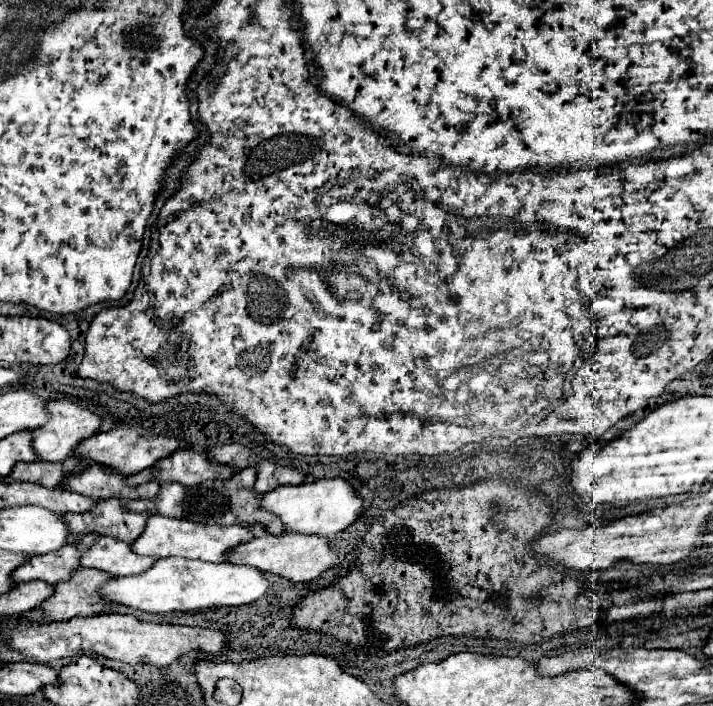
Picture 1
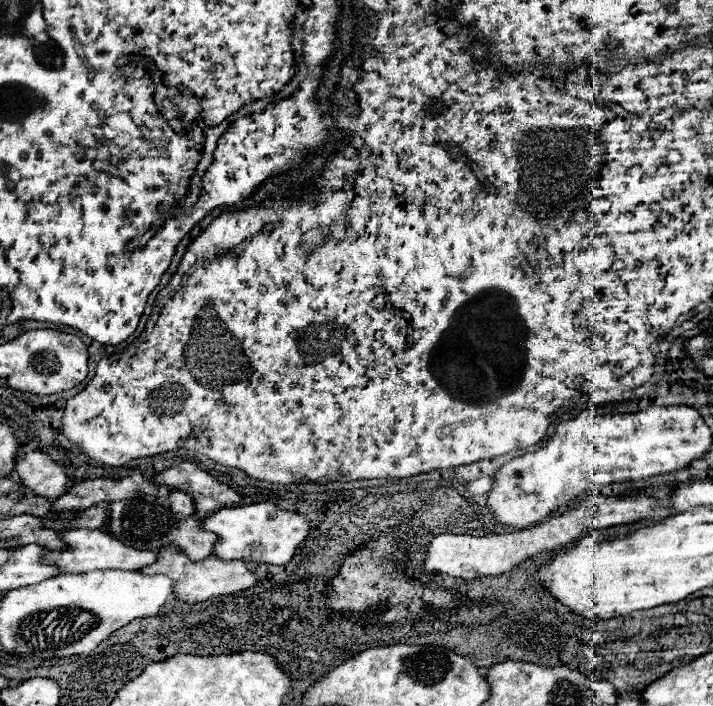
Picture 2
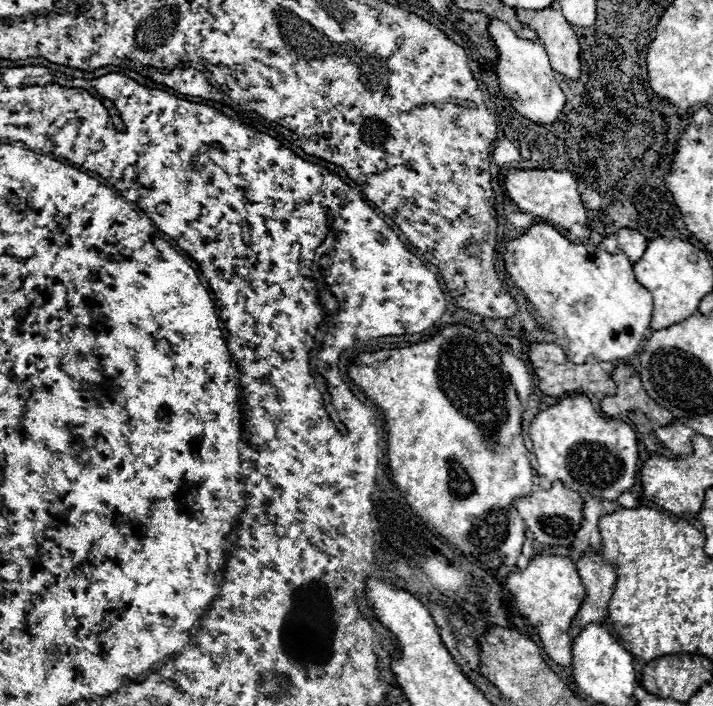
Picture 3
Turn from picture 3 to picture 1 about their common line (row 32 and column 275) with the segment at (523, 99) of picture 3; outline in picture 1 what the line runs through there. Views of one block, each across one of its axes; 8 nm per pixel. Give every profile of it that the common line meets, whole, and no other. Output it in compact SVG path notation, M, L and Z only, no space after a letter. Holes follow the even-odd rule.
M342 478L316 480L300 486L278 486L276 490L264 494L260 500L260 508L276 514L282 520L286 528L284 532L316 534L316 536L330 536L354 524L354 520L358 518L360 506L362 506L362 500L354 492L354 488Z

